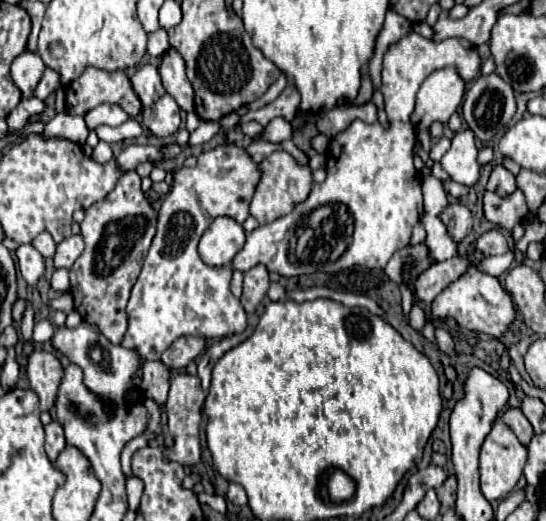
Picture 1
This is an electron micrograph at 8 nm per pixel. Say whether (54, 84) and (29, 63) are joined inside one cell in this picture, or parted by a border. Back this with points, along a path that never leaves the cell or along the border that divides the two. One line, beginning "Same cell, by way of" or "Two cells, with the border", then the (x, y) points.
Two cells, with the border (35, 96), (36, 87), (38, 86), (38, 83), (40, 82), (40, 79), (42, 78), (42, 75), (44, 74), (44, 71), (47, 68)

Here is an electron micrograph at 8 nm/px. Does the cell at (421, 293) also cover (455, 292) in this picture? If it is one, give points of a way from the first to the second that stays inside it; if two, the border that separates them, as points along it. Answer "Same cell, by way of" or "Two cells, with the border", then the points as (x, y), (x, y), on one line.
Two cells, with the border (430, 306), (434, 302), (434, 299), (448, 285), (450, 285), (450, 283), (458, 281), (460, 277), (467, 275), (470, 272), (471, 268), (475, 266)

